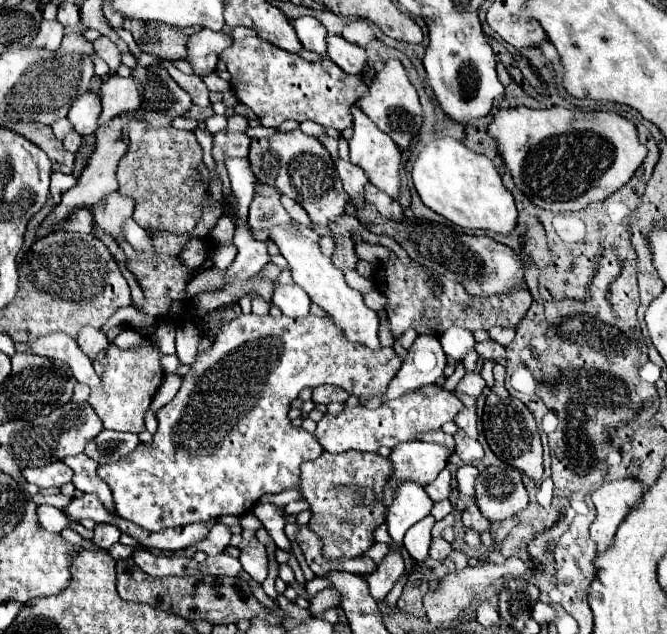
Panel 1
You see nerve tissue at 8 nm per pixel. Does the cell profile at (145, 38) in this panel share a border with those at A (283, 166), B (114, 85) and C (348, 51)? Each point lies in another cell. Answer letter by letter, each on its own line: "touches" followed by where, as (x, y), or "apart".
A: apart
B: apart
C: apart

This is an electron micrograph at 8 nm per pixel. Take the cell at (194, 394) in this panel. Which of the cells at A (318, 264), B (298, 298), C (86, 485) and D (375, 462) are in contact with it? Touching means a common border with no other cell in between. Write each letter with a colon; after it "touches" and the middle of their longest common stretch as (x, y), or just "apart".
A: touches (347, 338)
B: touches (295, 317)
C: touches (109, 487)
D: touches (301, 466)

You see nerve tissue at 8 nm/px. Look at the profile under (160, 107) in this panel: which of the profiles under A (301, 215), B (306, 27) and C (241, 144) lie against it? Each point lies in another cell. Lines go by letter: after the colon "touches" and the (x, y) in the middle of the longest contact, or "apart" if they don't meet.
A: apart
B: apart
C: apart

